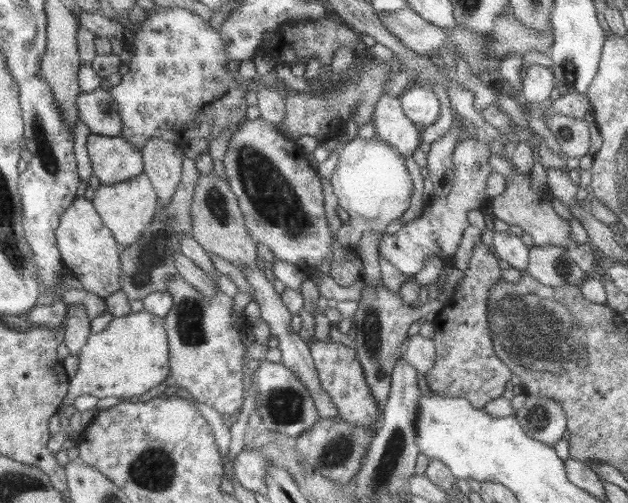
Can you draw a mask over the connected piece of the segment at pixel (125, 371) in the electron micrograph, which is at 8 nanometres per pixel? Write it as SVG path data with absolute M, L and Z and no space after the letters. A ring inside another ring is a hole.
M145 310L113 318L104 331L92 330L78 357L79 368L69 380L66 402L84 394L98 399L118 397L134 400L134 396L142 396L165 383L170 373L169 345L163 318Z

